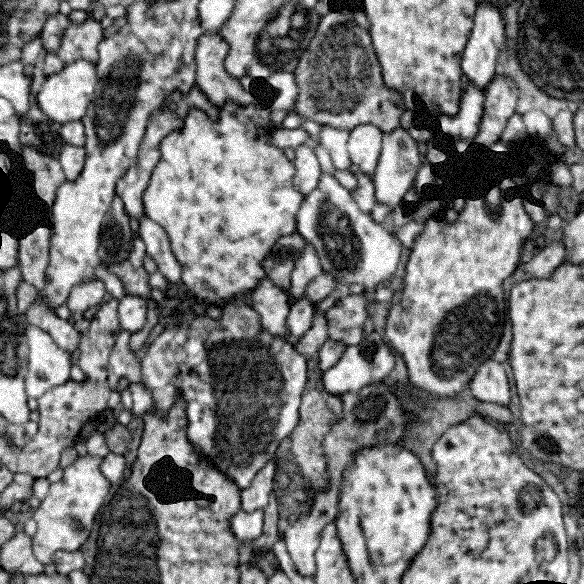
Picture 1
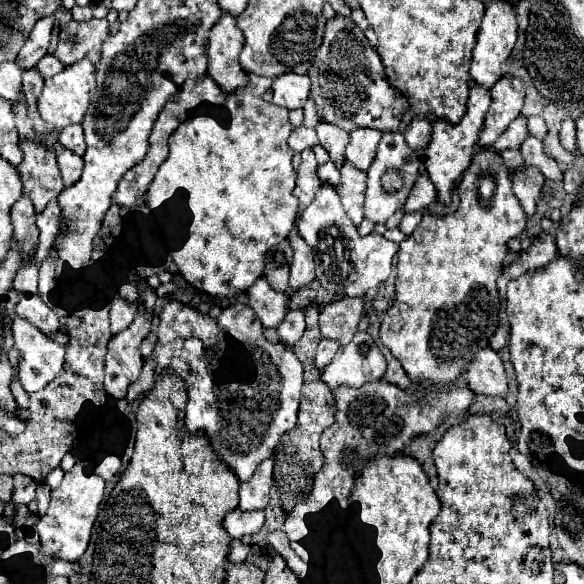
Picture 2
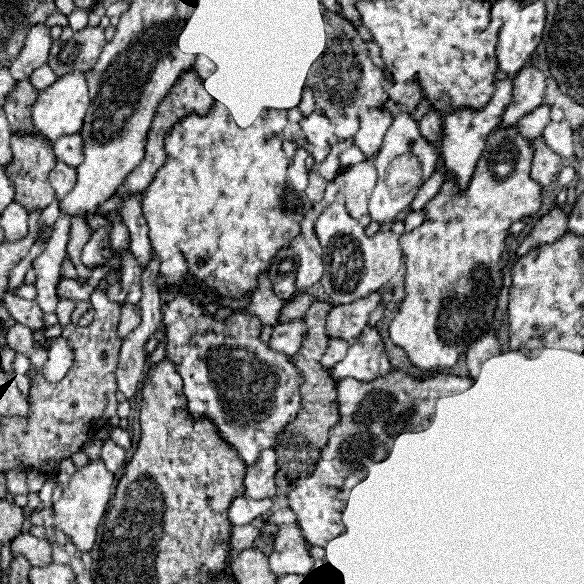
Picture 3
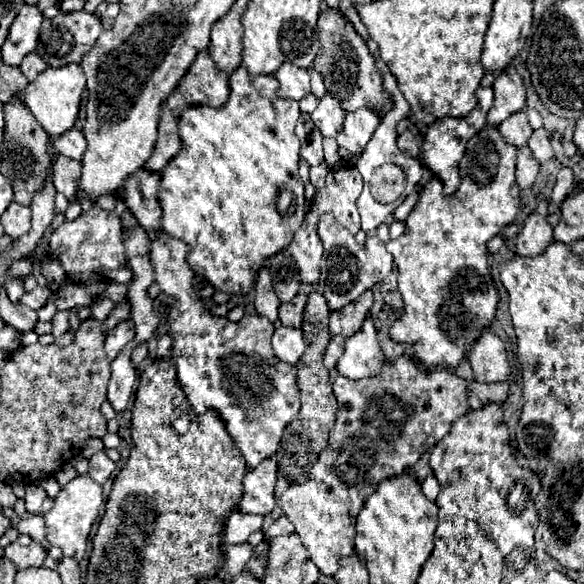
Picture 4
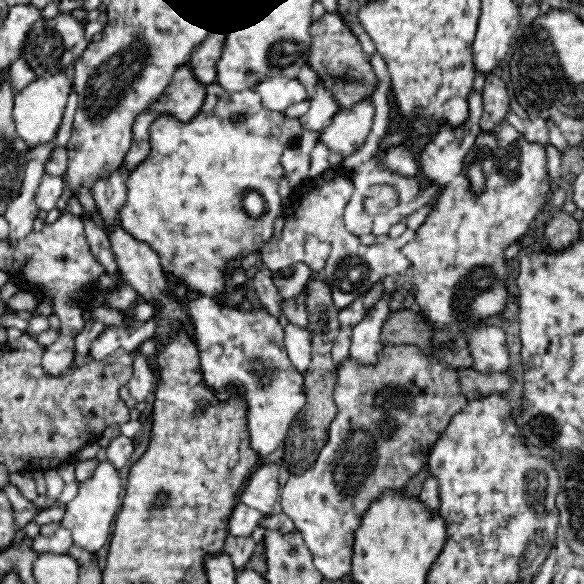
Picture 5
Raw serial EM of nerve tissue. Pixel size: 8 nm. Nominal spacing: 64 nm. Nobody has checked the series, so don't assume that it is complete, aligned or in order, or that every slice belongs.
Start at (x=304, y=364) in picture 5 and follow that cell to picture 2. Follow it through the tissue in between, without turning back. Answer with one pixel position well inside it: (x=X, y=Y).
(x=290, y=331)

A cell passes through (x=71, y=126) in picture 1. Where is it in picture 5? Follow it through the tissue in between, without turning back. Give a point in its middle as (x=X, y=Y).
(x=58, y=165)

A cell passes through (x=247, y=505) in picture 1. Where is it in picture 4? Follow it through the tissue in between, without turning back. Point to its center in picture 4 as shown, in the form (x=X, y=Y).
(x=259, y=499)

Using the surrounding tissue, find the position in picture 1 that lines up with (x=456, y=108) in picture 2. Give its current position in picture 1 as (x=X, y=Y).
(x=453, y=102)

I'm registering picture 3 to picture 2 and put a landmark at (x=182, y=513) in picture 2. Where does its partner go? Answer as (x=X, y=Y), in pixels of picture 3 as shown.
(x=190, y=500)

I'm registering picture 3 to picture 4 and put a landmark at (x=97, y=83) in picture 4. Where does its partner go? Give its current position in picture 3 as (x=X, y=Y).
(x=97, y=95)

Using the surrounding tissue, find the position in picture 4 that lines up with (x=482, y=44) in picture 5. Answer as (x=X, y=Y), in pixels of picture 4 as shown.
(x=495, y=37)

